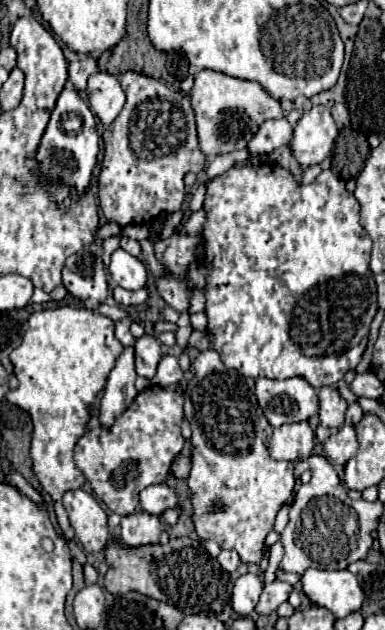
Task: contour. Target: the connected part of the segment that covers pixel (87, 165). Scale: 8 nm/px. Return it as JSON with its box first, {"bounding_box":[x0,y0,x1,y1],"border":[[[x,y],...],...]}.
{"bounding_box":[36,82,98,194],"border":[[[68,82],[58,96],[56,108],[52,110],[48,128],[42,136],[40,148],[36,152],[36,160],[40,164],[40,172],[46,174],[48,180],[62,180],[74,186],[80,194],[88,190],[92,168],[96,166],[98,156],[98,132],[96,132],[96,118],[90,112],[88,104],[80,98],[76,88]]]}

